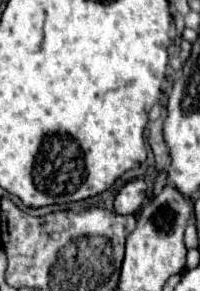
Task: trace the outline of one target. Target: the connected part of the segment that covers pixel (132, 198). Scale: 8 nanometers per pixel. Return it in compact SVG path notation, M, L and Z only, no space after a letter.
M129 181L115 197L115 211L119 215L133 215L141 209L145 201L145 181Z

